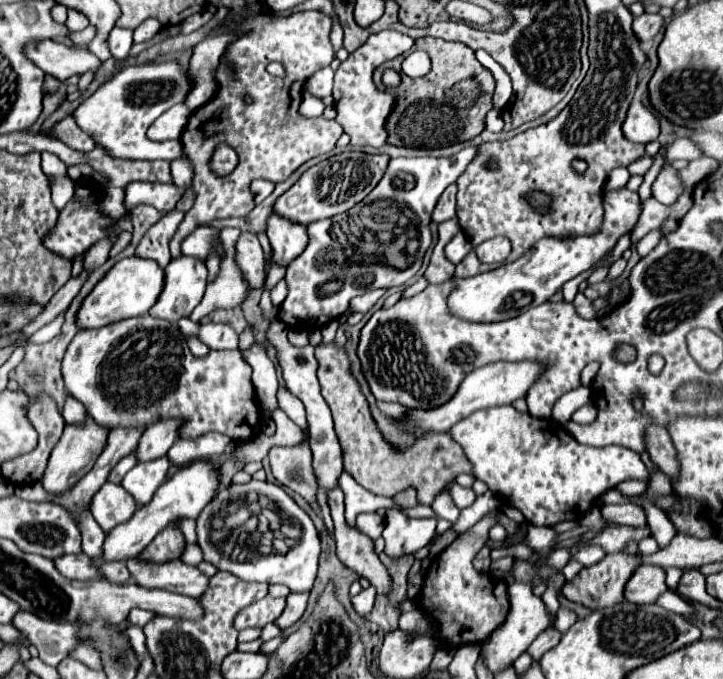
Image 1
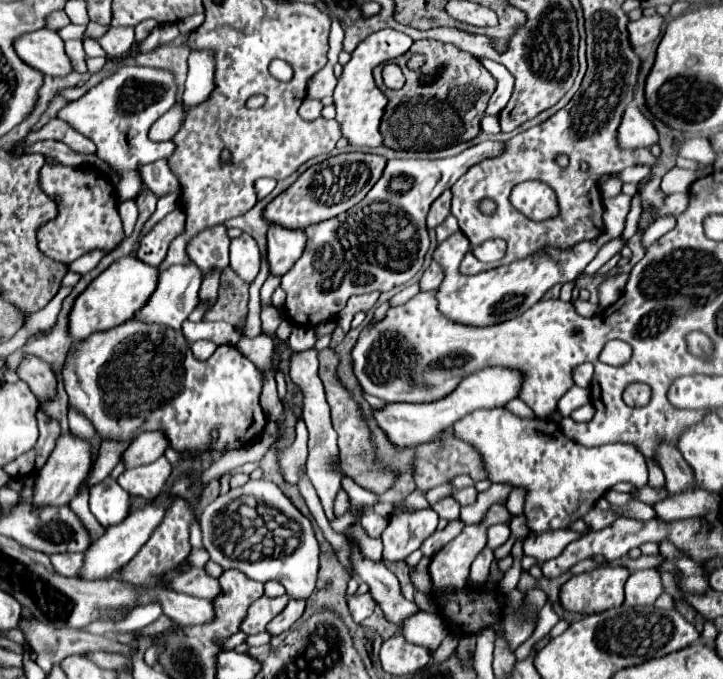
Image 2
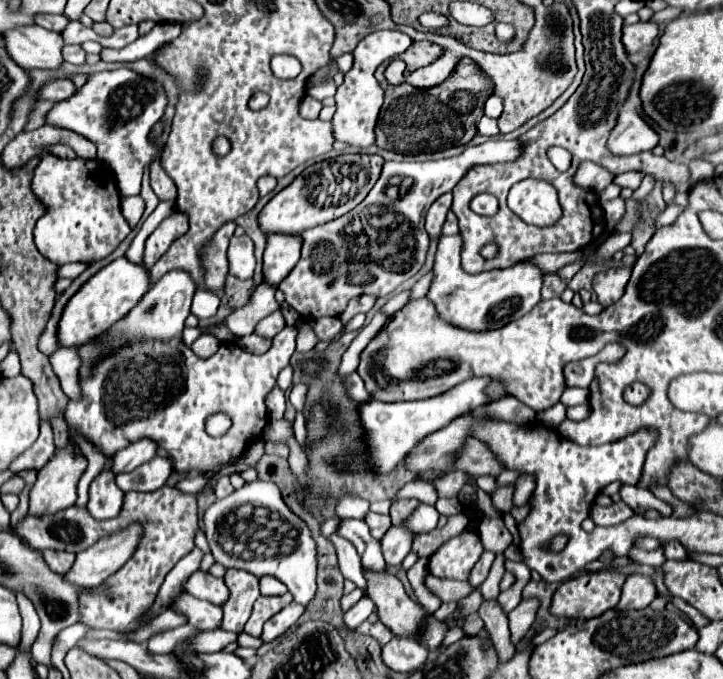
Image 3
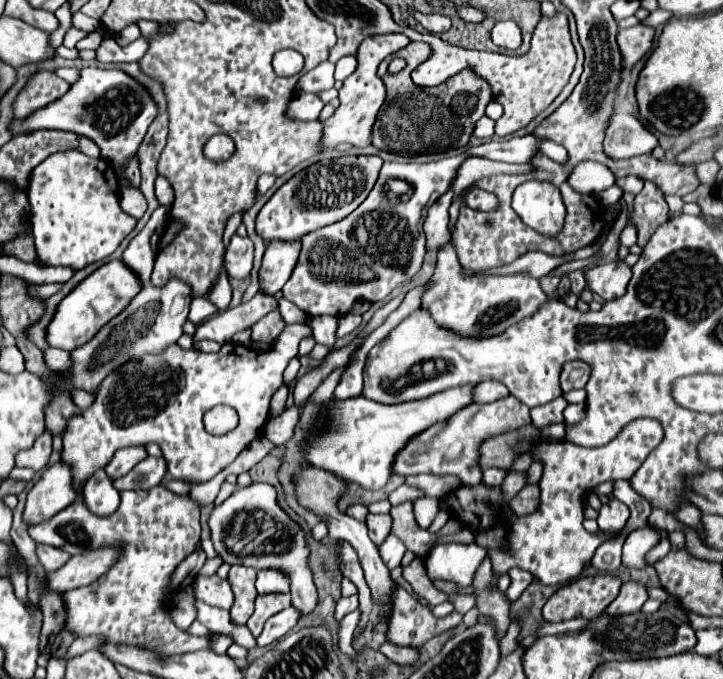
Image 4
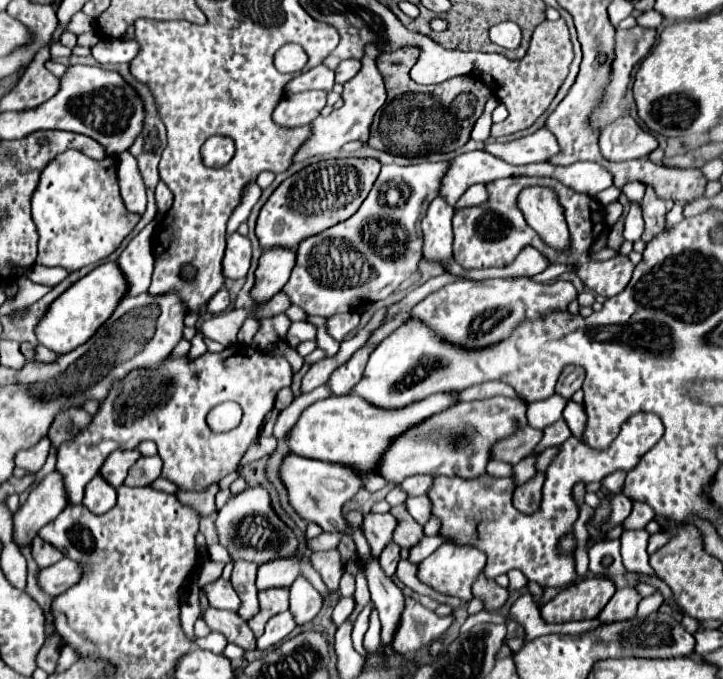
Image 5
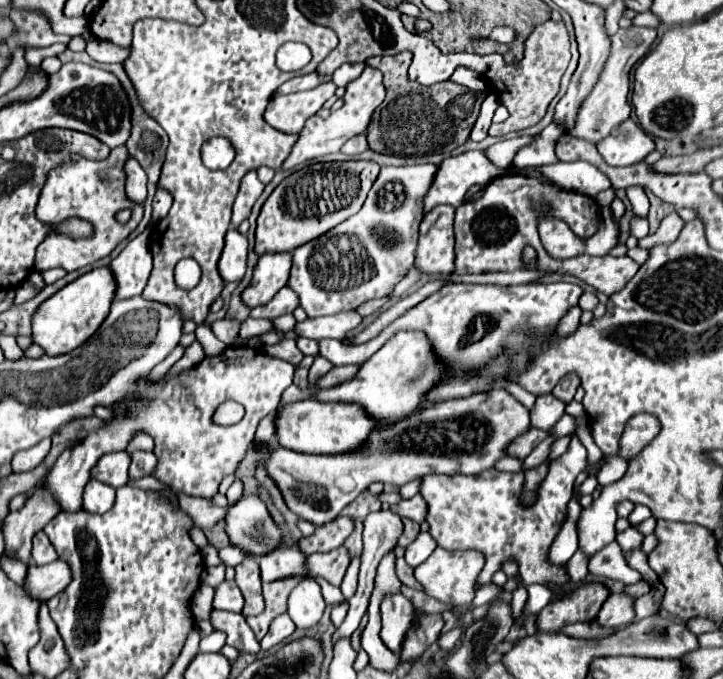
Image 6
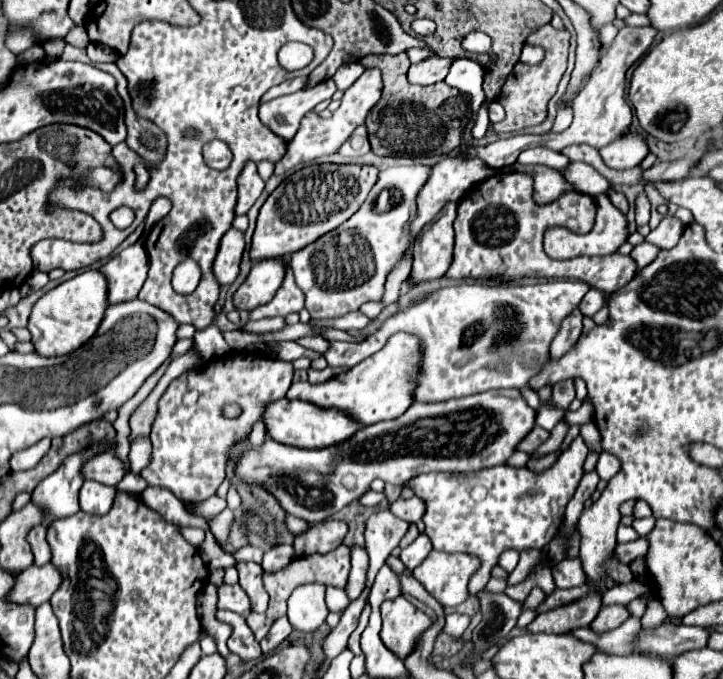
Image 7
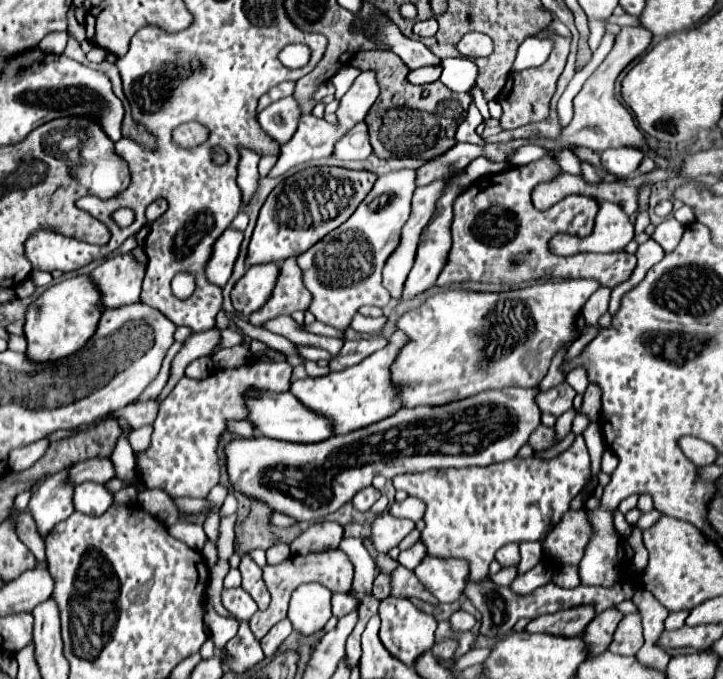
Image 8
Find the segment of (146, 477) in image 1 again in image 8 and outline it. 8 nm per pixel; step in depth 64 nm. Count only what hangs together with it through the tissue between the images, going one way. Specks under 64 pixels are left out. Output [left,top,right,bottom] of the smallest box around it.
[130,426,152,452]

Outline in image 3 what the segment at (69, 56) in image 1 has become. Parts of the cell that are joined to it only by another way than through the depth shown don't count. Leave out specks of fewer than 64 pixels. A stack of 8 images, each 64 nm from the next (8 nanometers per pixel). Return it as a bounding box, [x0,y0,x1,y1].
[2,26,62,70]

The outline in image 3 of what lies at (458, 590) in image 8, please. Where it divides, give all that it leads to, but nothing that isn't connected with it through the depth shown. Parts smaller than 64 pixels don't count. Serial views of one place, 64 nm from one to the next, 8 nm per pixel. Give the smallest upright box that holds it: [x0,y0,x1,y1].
[428,530,484,580]

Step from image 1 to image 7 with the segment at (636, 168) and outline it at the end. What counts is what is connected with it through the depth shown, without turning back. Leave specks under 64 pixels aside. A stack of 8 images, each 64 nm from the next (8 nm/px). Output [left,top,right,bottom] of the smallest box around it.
[636,194,650,226]

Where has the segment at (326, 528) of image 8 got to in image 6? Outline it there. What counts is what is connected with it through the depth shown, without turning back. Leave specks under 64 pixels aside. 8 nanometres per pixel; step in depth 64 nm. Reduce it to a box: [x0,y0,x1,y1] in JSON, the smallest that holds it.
[298,516,354,556]

